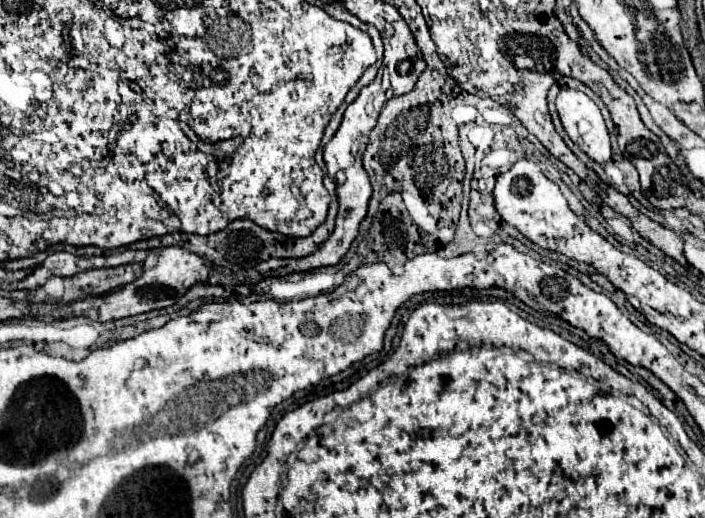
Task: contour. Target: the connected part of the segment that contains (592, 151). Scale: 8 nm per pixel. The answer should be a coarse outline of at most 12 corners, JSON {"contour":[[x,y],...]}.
{"contour":[[560,90],[556,110],[572,142],[592,160],[610,160],[598,106]]}

